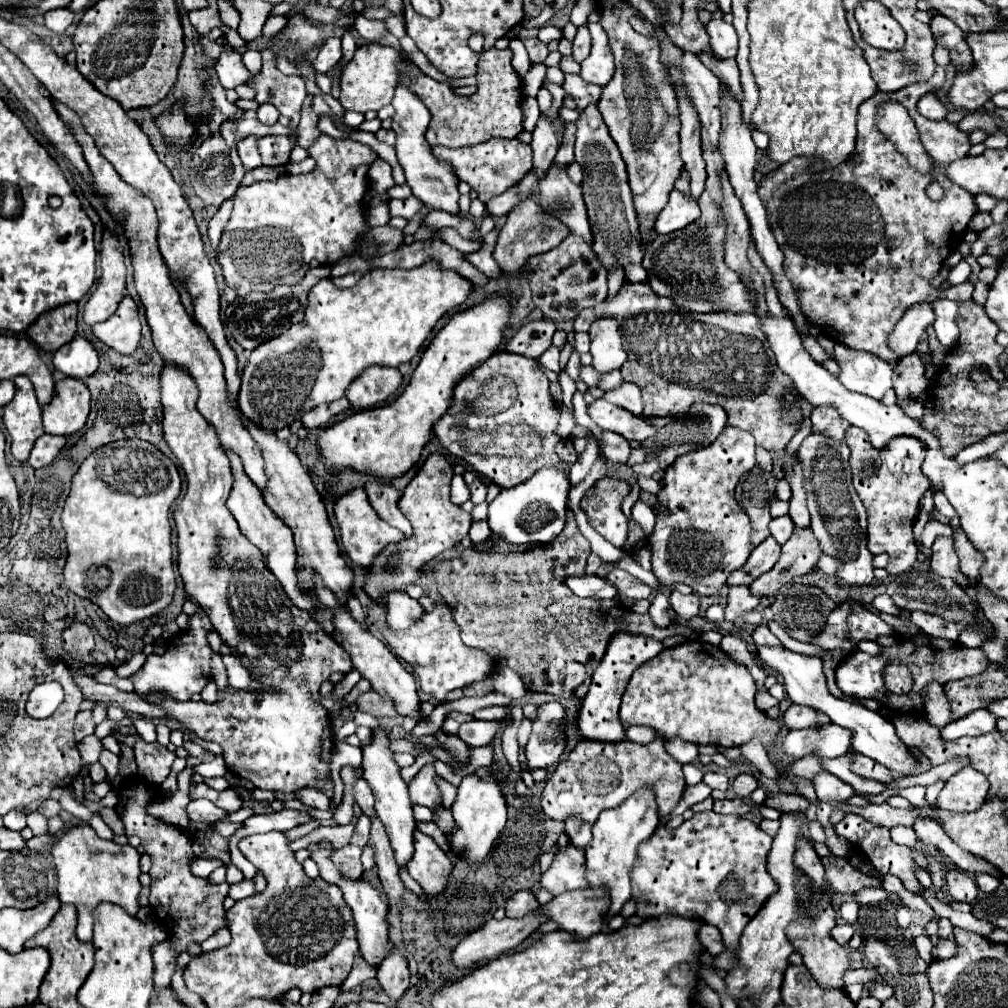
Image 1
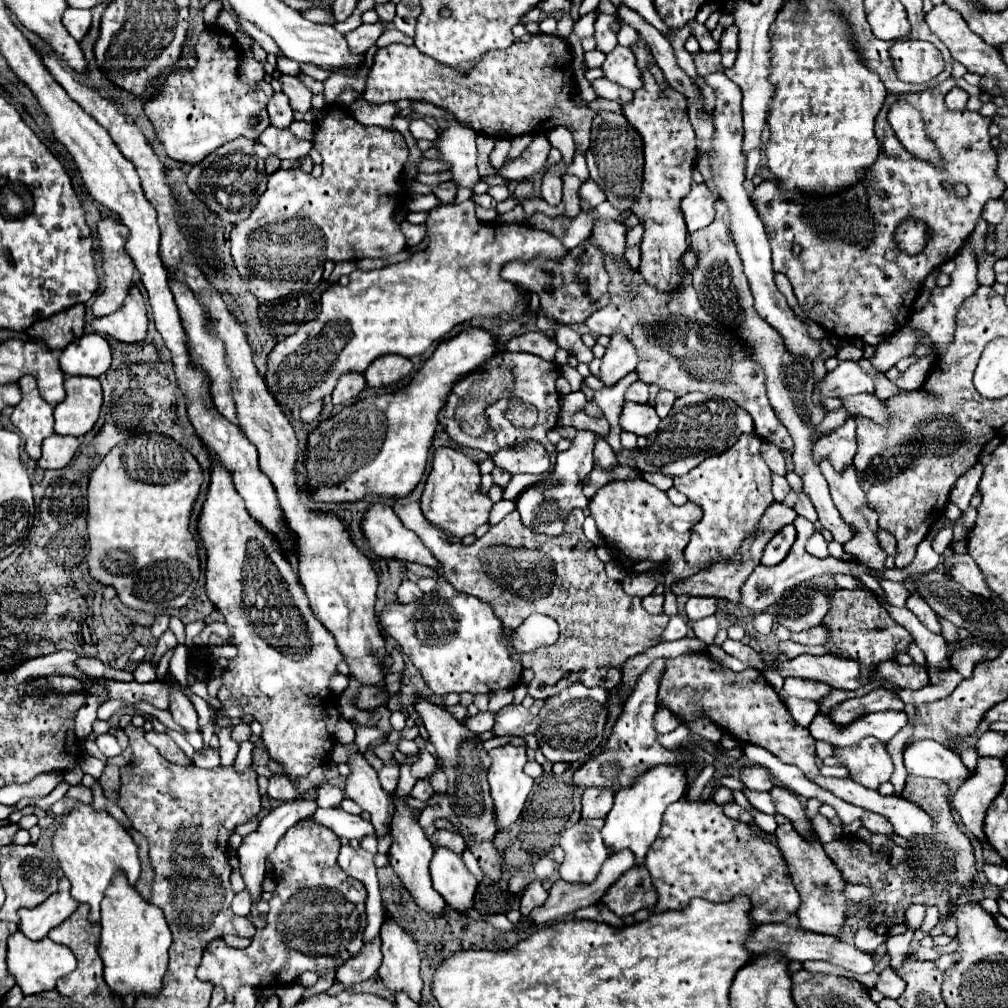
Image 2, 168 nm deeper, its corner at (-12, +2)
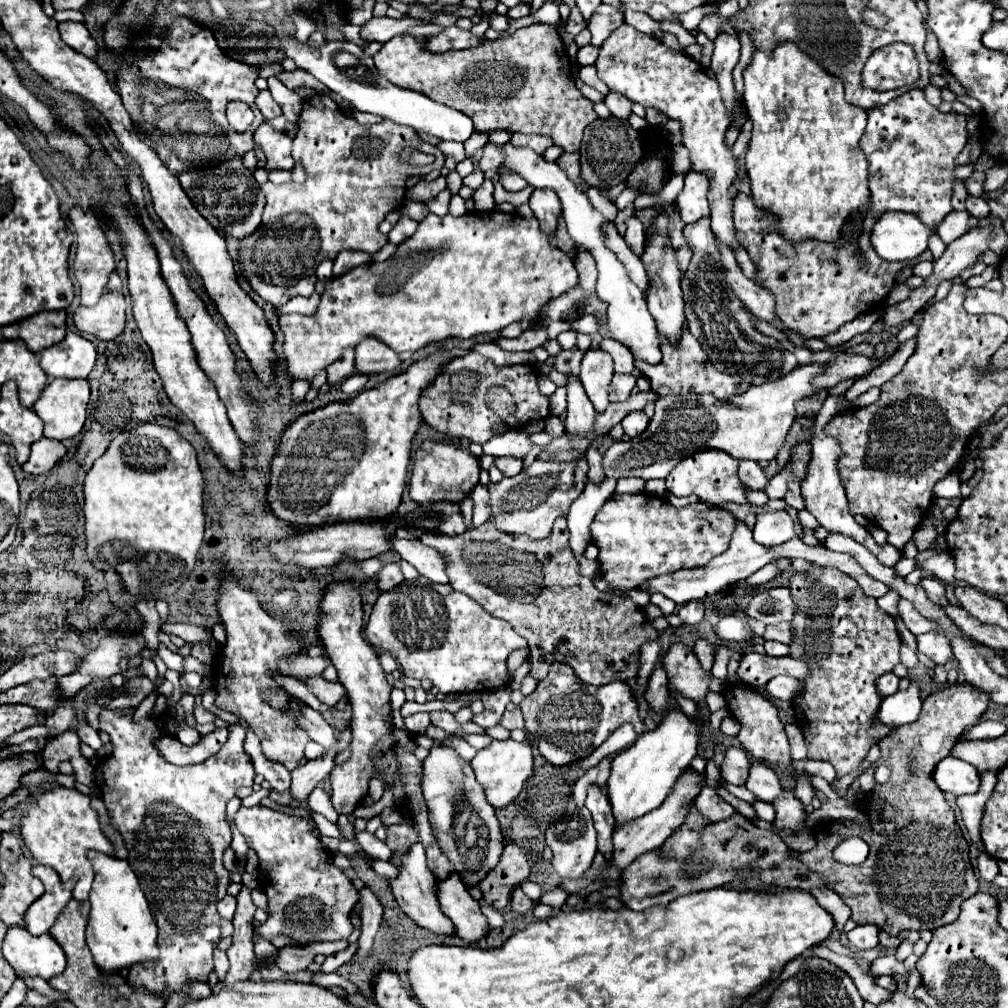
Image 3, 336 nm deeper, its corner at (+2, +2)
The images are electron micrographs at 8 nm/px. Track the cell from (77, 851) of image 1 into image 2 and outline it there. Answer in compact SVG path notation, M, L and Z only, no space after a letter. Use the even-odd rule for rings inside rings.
M78 802L70 814L58 820L58 830L52 838L52 850L72 884L72 898L90 906L92 924L100 922L100 900L104 898L104 890L110 886L114 876L122 872L132 886L136 886L140 878L140 856L132 836L108 812L96 812L90 804Z

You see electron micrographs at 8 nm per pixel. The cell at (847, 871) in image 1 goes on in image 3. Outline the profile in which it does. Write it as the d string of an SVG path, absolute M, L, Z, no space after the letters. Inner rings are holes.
M968 682L930 694L924 700L920 720L896 728L878 742L880 758L876 766L886 764L892 776L886 784L876 784L874 790L864 796L866 800L862 800L862 806L858 806L866 814L866 822L832 820L812 832L816 846L800 854L800 860L832 880L832 888L840 892L842 900L850 906L856 924L872 922L892 936L902 930L936 930L954 922L960 904L978 892L978 880L968 856L968 842L942 790L932 780L932 768L950 754L962 732L978 724L988 704L988 694ZM872 804L884 834L872 830L868 816ZM884 806L896 808L894 820L884 820L880 816ZM850 836L860 836L870 844L868 860L860 866L836 864L832 856L832 850Z

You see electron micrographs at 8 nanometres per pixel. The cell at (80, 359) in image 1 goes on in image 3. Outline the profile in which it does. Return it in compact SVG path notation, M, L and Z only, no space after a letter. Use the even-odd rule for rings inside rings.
M68 332L60 344L40 352L40 366L48 378L88 378L94 362L92 342L74 332Z

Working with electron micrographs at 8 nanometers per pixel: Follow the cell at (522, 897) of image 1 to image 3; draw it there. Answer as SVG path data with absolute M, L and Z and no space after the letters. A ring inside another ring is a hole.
M516 888L514 894L512 894L512 900L510 900L510 906L512 906L514 912L518 912L518 914L526 914L528 910L534 908L534 902L532 902L520 888Z

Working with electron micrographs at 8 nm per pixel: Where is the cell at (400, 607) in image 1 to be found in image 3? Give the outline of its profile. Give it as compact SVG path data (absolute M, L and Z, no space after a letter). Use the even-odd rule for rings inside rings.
M394 562L394 564L386 564L386 566L378 572L378 588L380 588L382 592L398 586L402 580L404 580L404 576L402 576L402 572L400 572L400 564L396 564L396 562Z

